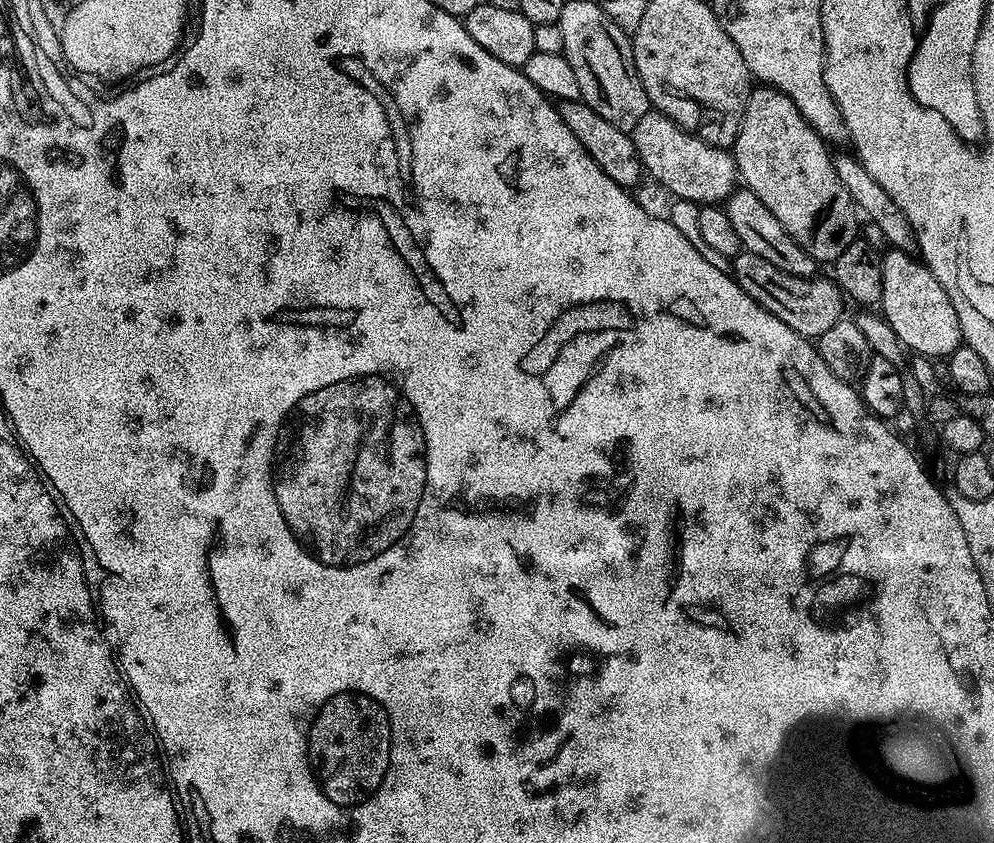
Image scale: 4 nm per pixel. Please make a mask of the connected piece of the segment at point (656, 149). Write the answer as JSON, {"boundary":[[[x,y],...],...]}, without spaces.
{"boundary":[[[650,110],[642,114],[638,126],[630,133],[644,171],[655,183],[666,186],[673,197],[692,200],[699,206],[716,206],[727,201],[738,188],[738,173],[733,153],[699,140],[663,112]]]}

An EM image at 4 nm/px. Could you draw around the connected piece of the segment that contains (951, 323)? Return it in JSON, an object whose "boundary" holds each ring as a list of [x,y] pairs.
{"boundary":[[[888,250],[882,256],[882,298],[879,302],[882,315],[893,327],[900,343],[909,353],[925,356],[929,358],[947,358],[952,352],[961,347],[962,337],[960,335],[960,323],[958,314],[954,310],[954,302],[950,302],[950,294],[938,282],[938,278],[927,264],[921,262],[911,252],[901,252],[899,250]]]}

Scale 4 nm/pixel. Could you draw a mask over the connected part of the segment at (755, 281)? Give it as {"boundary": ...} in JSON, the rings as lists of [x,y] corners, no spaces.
{"boundary":[[[743,250],[733,257],[731,271],[738,284],[754,298],[754,302],[774,314],[774,318],[786,322],[786,326],[790,326],[790,330],[800,336],[818,338],[826,334],[826,330],[830,330],[834,322],[842,319],[843,312],[840,311],[843,310],[845,301],[840,289],[831,279],[820,280],[821,278],[786,274],[786,270],[778,270],[778,266],[766,262],[766,258],[758,258],[758,254]]]}

